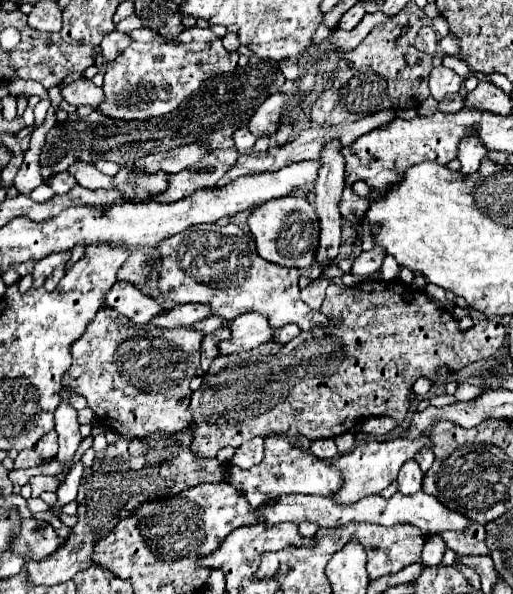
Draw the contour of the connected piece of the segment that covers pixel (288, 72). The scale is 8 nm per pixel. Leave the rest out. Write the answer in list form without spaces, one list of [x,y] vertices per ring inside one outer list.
[[[283,59],[279,64],[279,68],[287,80],[294,81],[299,77],[299,69],[297,63],[294,63],[289,59]]]

